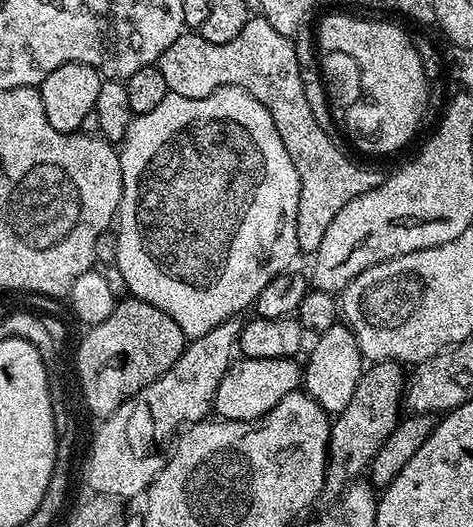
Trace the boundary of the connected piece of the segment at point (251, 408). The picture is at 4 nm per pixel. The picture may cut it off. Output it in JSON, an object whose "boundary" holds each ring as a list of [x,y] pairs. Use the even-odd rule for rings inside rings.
{"boundary":[[[242,358],[231,363],[216,394],[212,412],[223,420],[253,420],[266,416],[289,392],[299,391],[303,369],[294,358]]]}

